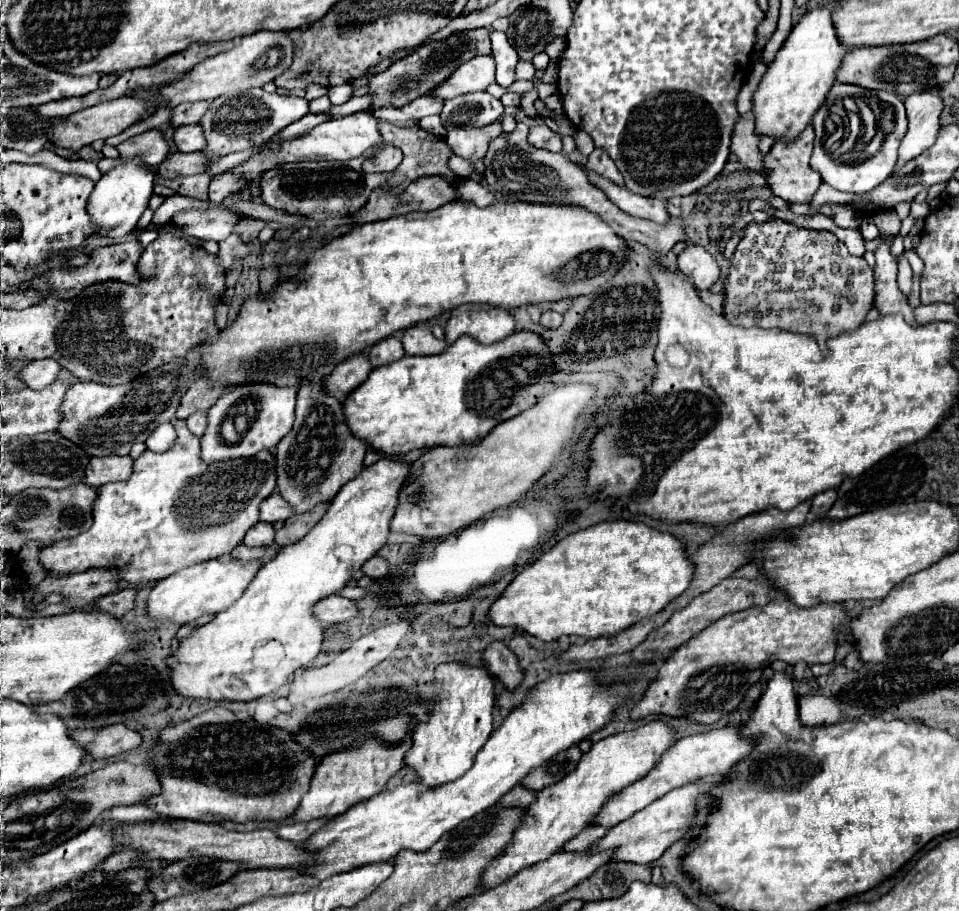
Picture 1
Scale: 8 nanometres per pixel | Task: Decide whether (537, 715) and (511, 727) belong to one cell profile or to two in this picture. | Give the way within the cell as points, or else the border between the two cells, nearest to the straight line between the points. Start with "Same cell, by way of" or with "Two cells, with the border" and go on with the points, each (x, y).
Same cell, by way of (514, 728)

